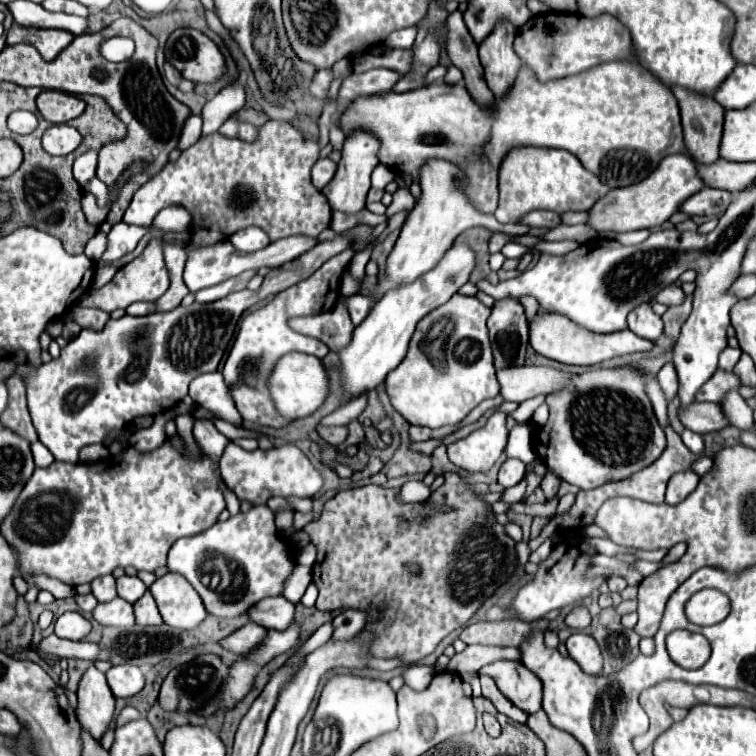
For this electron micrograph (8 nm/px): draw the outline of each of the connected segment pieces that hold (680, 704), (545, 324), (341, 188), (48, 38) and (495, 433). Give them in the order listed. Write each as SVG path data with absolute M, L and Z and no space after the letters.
M664 680L640 694L640 706L650 716L650 740L658 738L664 730L672 726L672 716L668 708L690 708L700 704L696 698L696 686L682 680Z
M538 312L536 314L536 318L530 322L530 346L538 354L542 354L550 360L556 360L562 364L580 364L580 366L592 366L592 364L610 360L614 356L652 350L650 340L636 336L628 328L620 330L620 332L612 332L612 334L594 334L594 332L582 328L580 324L574 324L564 314L556 314L556 312Z
M354 132L346 138L338 170L336 170L334 178L328 182L328 186L322 190L322 194L328 198L328 204L332 210L340 210L344 214L356 214L364 208L366 194L370 190L370 174L378 166L378 158L376 158L378 146L380 144L376 142L376 136L372 136L368 132Z
M14 24L7 33L5 45L26 42L32 44L44 60L54 60L70 42L74 40L72 34L66 30L40 30L40 28L24 28L20 24Z
M494 412L486 426L447 446L450 462L470 472L490 470L508 440L506 414Z

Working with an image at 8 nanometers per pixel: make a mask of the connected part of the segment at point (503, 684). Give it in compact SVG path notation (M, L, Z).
M498 660L484 666L480 674L494 678L498 690L510 702L514 702L520 710L532 714L542 708L540 706L540 698L542 698L540 680L522 662Z

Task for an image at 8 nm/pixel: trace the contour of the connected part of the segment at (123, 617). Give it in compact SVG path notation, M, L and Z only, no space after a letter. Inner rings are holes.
M120 596L110 600L110 602L98 604L92 610L92 618L96 622L100 622L102 626L134 626L132 604L128 604Z

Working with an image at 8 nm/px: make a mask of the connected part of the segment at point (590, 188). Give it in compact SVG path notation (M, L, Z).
M522 146L504 156L498 174L498 188L500 202L494 216L502 224L518 222L520 216L532 210L552 210L558 214L568 210L590 210L590 206L610 190L568 150L536 146Z

